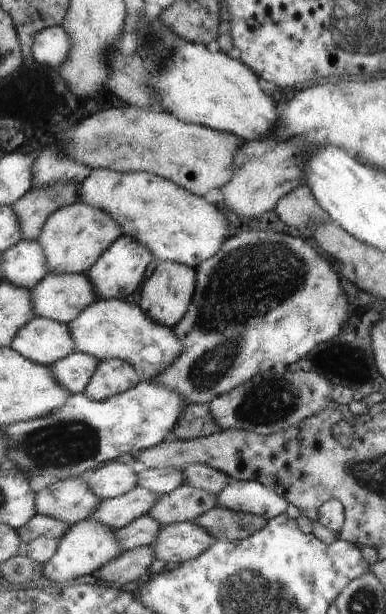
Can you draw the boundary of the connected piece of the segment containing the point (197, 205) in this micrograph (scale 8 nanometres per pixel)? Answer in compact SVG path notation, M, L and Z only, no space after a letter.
M95 170L82 184L83 201L107 210L123 226L125 236L137 238L160 262L177 262L196 269L214 257L224 245L223 238L227 238L227 220L213 204L159 175Z

